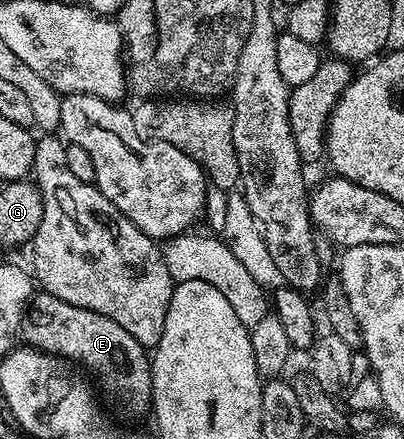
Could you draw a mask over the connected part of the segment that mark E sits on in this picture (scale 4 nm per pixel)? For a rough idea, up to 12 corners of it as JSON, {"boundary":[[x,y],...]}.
{"boundary":[[38,292],[25,345],[95,370],[151,405],[151,355],[100,312]]}

